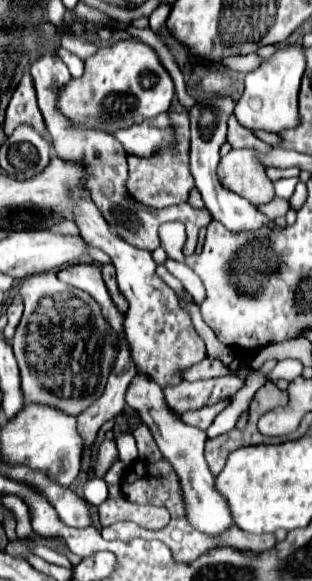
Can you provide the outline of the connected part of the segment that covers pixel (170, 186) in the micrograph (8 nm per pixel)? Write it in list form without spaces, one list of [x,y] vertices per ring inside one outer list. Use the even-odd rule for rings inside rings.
[[[168,112],[172,136],[170,140],[164,140],[160,150],[146,158],[140,156],[128,156],[128,194],[150,208],[168,208],[174,204],[188,202],[188,194],[194,188],[194,178],[190,172],[190,114],[188,112]]]

